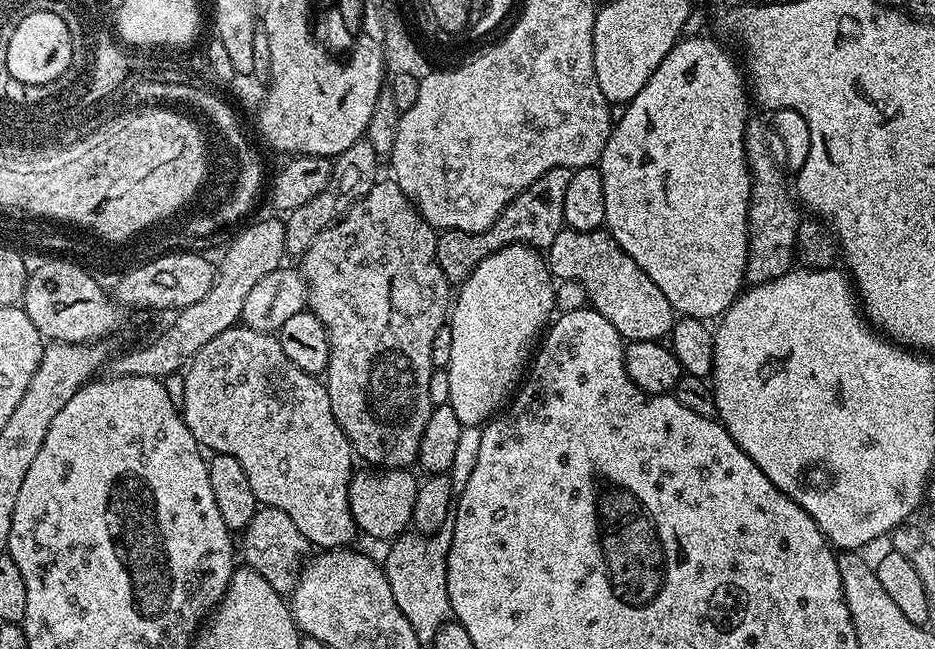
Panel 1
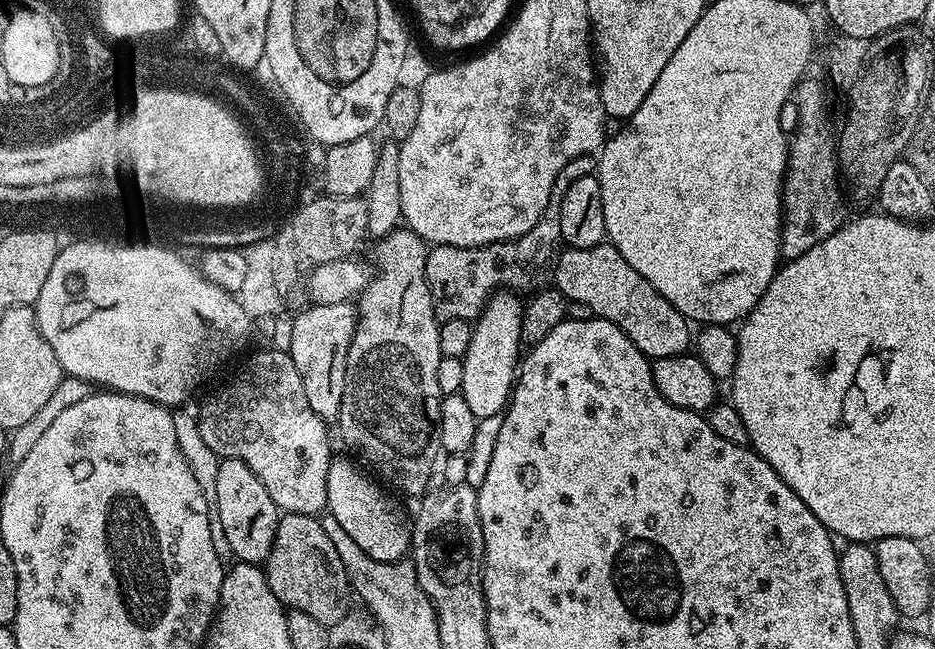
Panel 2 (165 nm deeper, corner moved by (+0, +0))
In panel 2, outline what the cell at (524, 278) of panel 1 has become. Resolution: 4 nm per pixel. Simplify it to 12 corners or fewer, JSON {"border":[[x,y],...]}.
{"border":[[493,294],[476,317],[459,395],[477,421],[507,409],[524,304]]}

